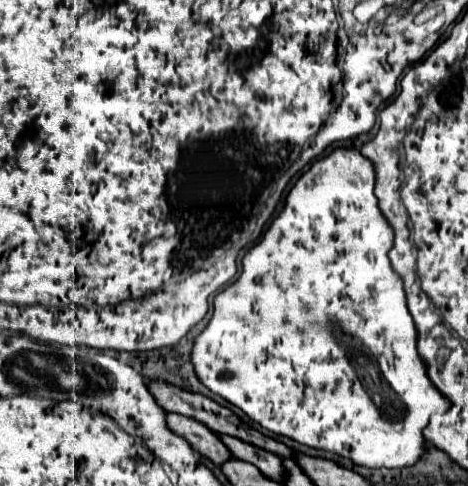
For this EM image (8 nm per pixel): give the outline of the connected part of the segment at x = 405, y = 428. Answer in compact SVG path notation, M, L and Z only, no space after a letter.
M338 147L330 155L312 163L312 167L294 183L294 187L286 195L282 213L272 221L262 241L256 243L244 255L240 277L214 297L212 319L206 325L206 329L194 339L192 365L202 385L206 385L212 393L220 395L234 407L242 409L252 421L256 421L258 425L262 425L264 429L276 435L290 437L312 449L322 449L336 453L340 457L348 457L362 467L404 469L418 463L420 457L430 447L422 429L428 425L428 419L434 411L450 409L450 399L444 399L444 395L434 387L434 383L430 383L430 377L426 375L426 363L418 355L416 349L418 331L406 307L406 293L402 287L402 279L390 267L390 259L388 259L388 251L394 245L394 229L390 227L390 223L386 223L386 217L378 207L374 185L376 185L374 163L370 163L370 159L366 159L358 149Z

